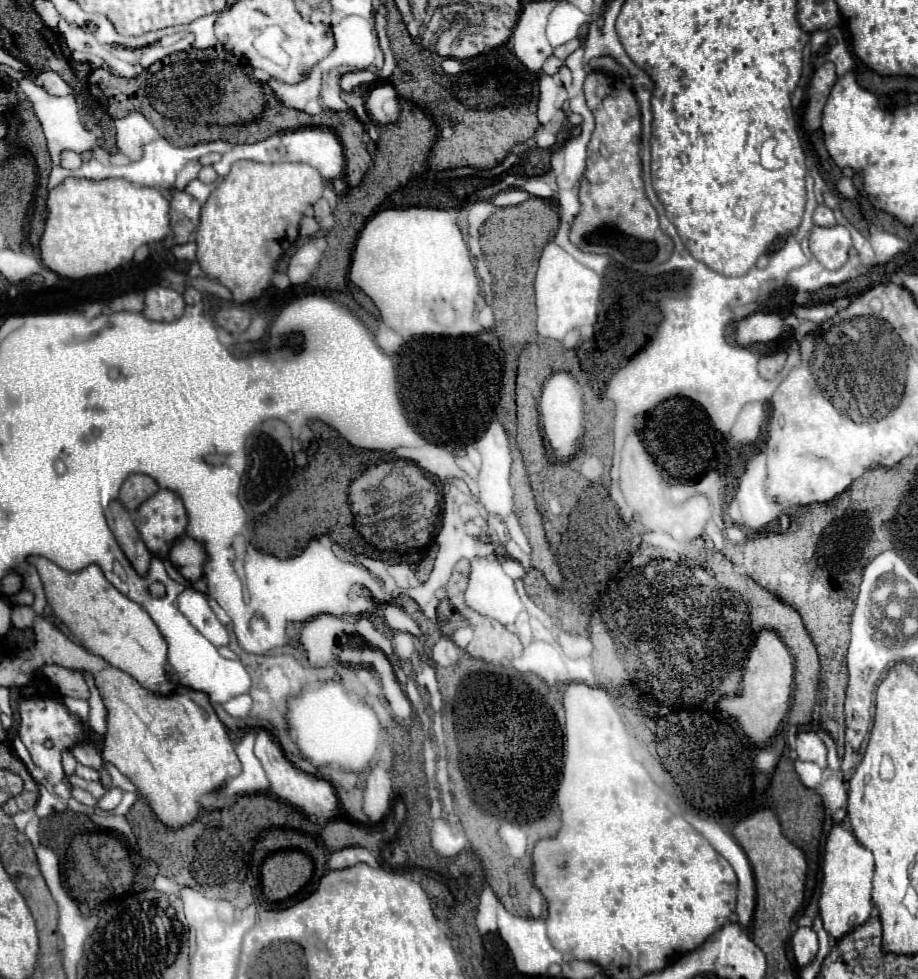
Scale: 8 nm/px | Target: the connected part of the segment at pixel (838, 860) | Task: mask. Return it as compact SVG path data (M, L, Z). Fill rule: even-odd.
M841 822L833 824L825 842L825 862L823 862L823 884L819 898L819 916L825 930L831 938L839 940L843 934L851 932L855 926L861 926L869 920L873 912L873 852L861 846L851 830Z

